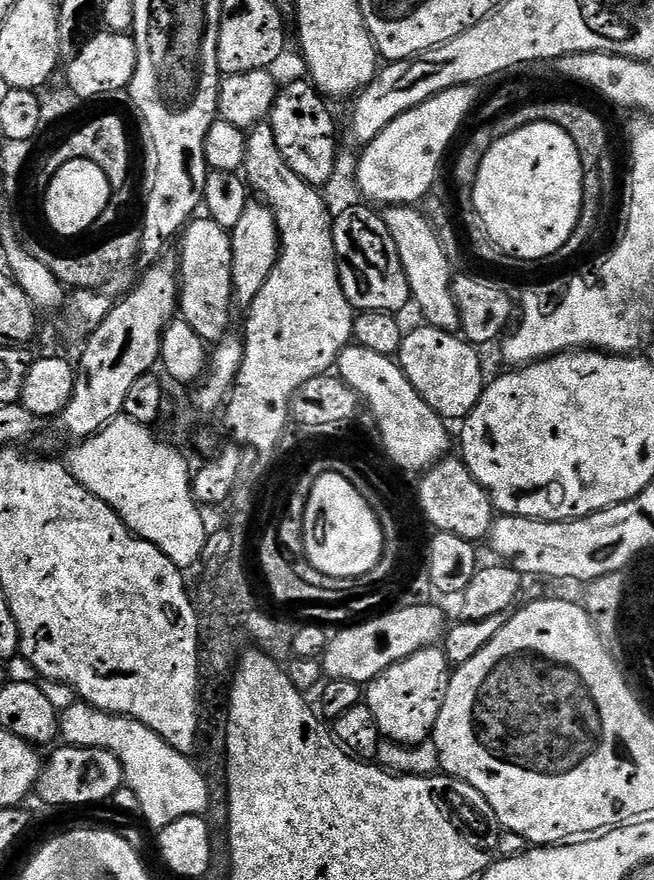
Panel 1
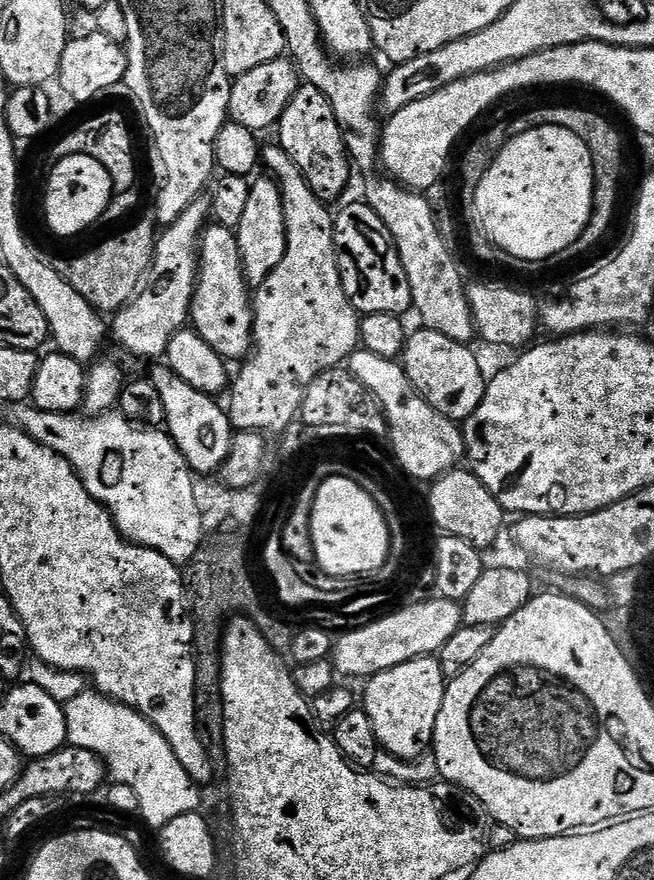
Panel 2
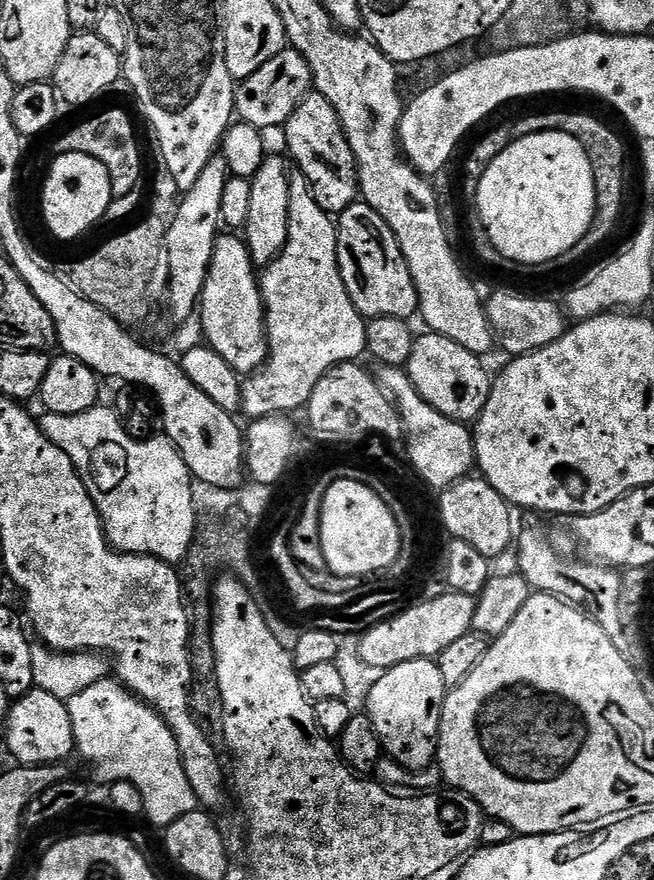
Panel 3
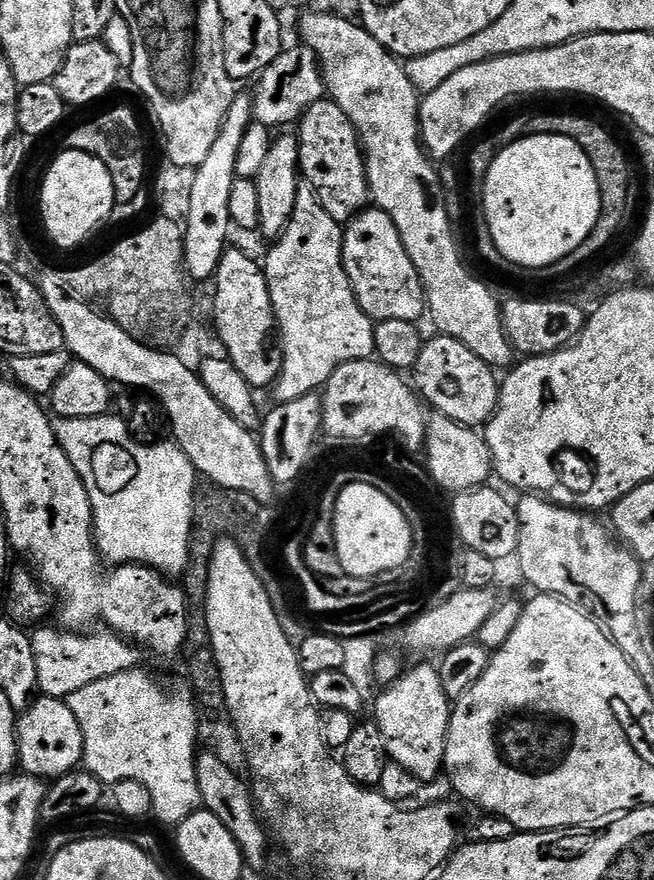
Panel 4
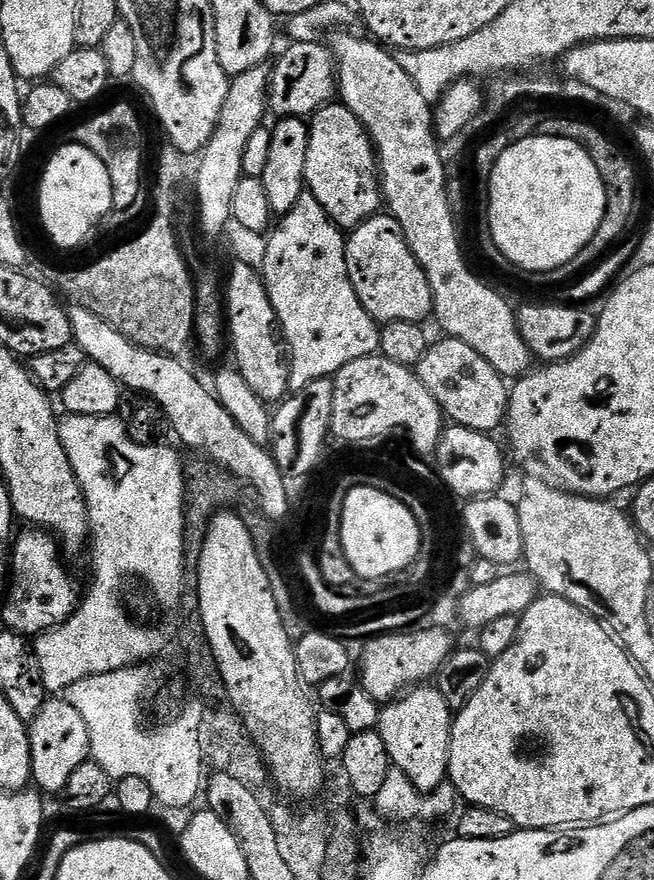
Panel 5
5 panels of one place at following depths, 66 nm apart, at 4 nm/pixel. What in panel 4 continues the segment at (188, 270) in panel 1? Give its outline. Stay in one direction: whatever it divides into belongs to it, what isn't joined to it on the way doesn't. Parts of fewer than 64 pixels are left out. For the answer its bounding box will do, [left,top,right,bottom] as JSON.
[213,246,282,390]

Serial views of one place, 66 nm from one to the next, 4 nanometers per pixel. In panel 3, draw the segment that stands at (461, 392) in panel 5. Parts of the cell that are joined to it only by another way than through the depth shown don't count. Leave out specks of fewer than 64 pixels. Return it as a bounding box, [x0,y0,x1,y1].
[406,332,493,422]

